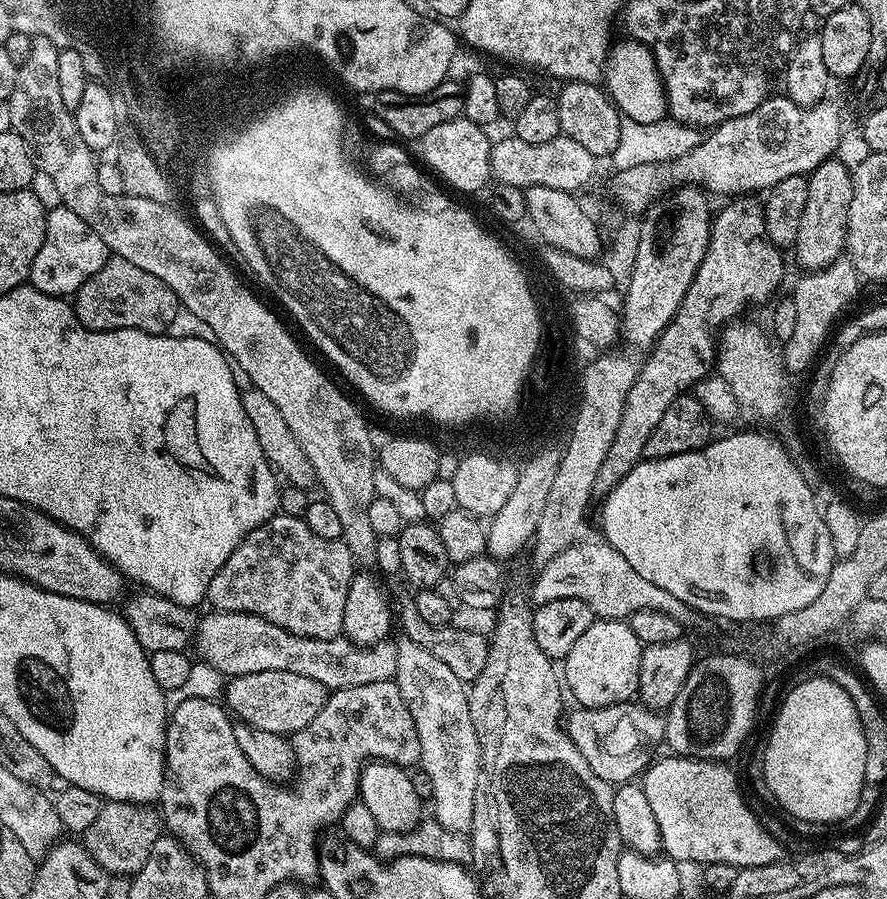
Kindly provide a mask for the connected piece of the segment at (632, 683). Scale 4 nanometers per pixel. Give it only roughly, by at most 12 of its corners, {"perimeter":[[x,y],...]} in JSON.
{"perimeter":[[597,618],[562,661],[582,708],[629,703],[644,648]]}

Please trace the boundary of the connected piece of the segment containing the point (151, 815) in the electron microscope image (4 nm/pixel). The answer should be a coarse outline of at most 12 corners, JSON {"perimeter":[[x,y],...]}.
{"perimeter":[[101,803],[84,849],[113,876],[150,858],[162,817],[146,804]]}

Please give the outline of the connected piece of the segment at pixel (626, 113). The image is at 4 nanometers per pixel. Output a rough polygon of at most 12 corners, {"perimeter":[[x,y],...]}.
{"perimeter":[[609,47],[603,87],[625,121],[669,115],[654,54]]}

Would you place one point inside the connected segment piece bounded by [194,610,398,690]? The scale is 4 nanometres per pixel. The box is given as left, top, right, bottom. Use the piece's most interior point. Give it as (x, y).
(236, 643)

